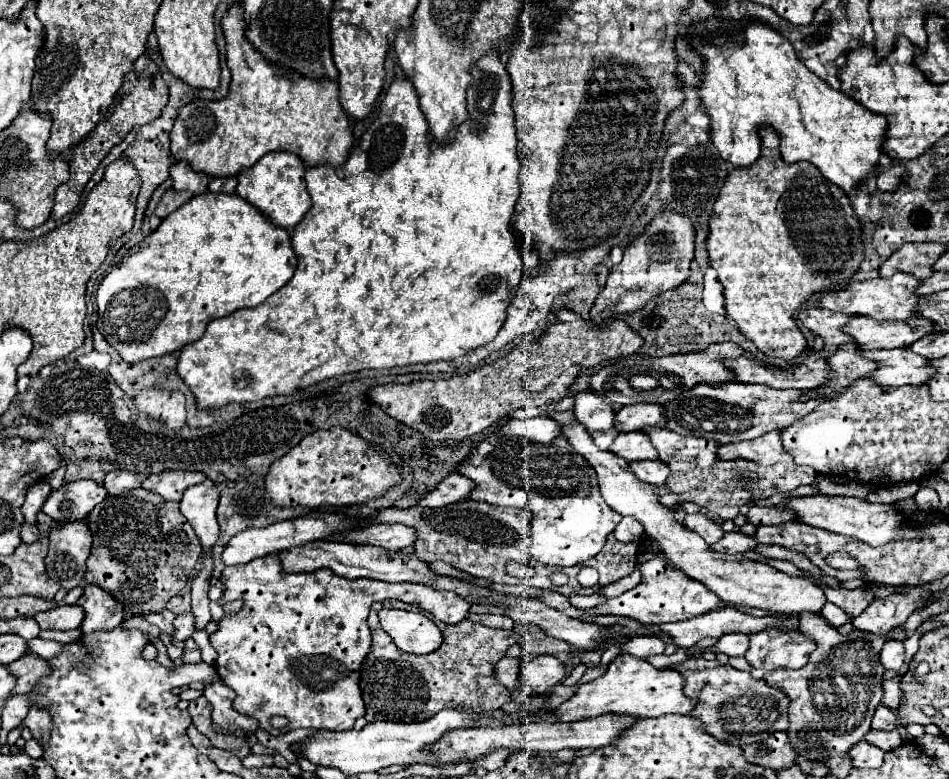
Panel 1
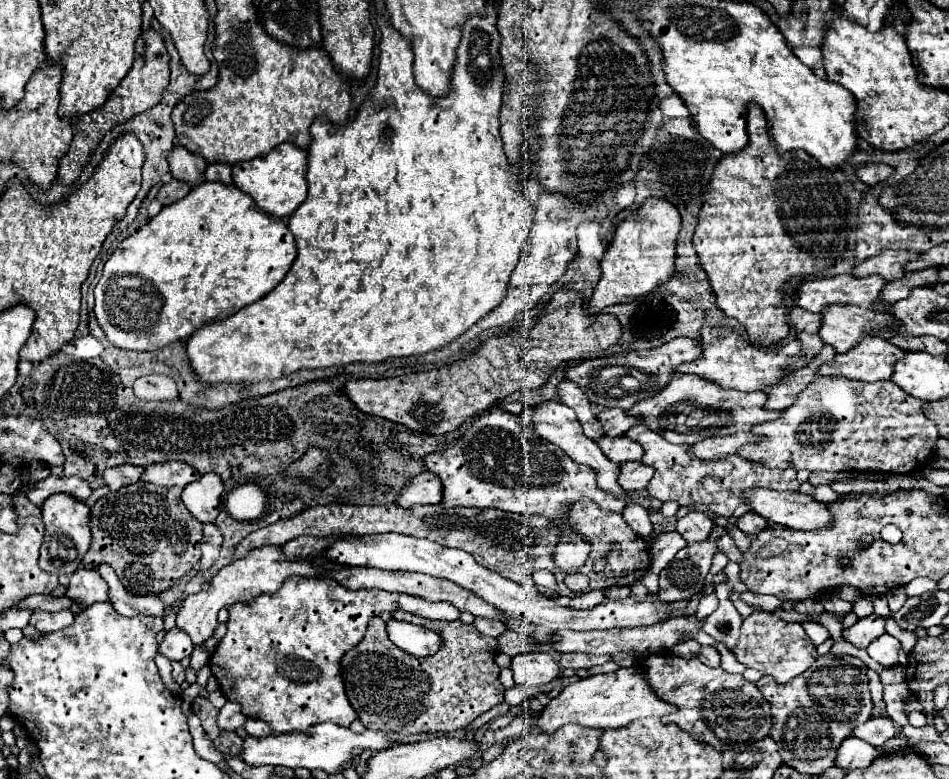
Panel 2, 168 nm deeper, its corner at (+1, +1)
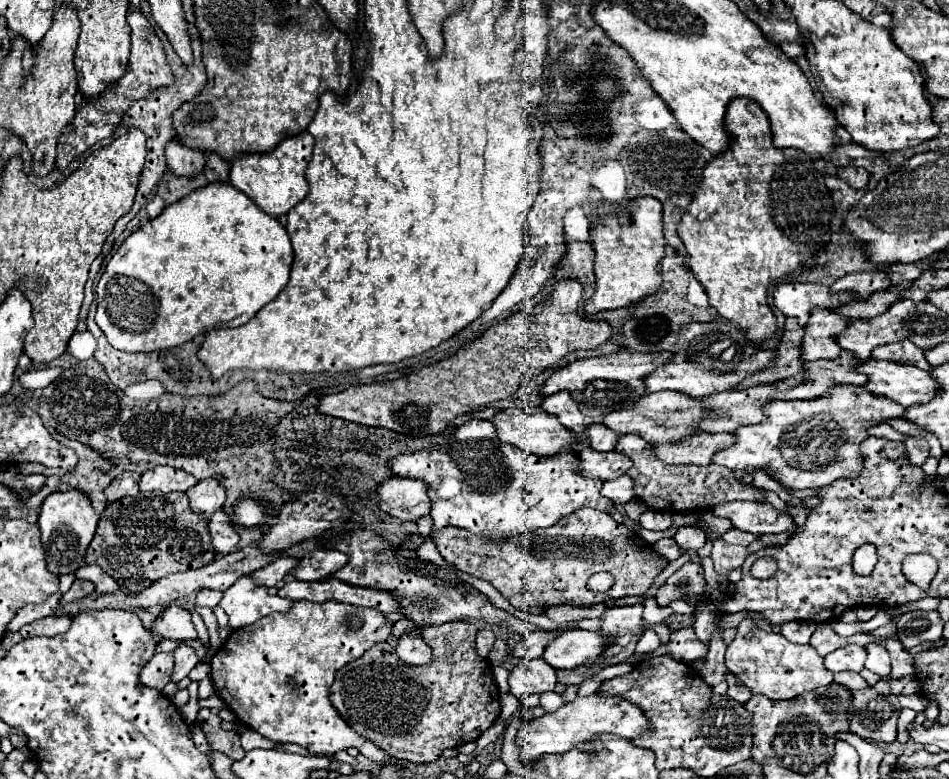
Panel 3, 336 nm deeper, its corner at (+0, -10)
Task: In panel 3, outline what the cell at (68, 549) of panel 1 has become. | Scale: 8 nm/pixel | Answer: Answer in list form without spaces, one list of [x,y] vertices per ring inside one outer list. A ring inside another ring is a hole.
[[[79,489],[69,491],[55,491],[51,497],[47,497],[41,505],[41,515],[37,519],[37,525],[41,529],[41,543],[47,555],[47,567],[55,575],[63,573],[75,573],[83,565],[85,551],[95,535],[99,515],[91,507],[89,497]]]

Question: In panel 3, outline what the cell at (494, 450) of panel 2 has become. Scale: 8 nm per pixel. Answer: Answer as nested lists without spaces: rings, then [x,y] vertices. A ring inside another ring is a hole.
[[[471,419],[453,429],[445,445],[403,453],[389,461],[393,475],[415,477],[429,485],[435,531],[451,525],[469,529],[477,537],[491,541],[507,541],[507,537],[529,533],[537,527],[551,527],[581,507],[599,511],[613,507],[613,503],[599,493],[603,483],[581,477],[577,465],[577,455],[569,451],[541,457],[515,445],[505,445],[495,437],[491,421],[481,419]]]

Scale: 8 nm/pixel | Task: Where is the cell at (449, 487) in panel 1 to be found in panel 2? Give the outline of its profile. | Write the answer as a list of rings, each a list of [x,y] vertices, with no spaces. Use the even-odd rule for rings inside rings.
[[[424,472],[412,478],[412,482],[406,488],[402,488],[402,494],[398,496],[398,504],[404,508],[410,508],[414,504],[440,504],[442,494],[444,494],[444,486],[440,478],[432,472]]]

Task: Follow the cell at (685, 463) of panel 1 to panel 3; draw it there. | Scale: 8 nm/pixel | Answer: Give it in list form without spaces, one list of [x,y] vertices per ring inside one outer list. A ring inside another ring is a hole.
[[[621,435],[619,445],[615,445],[615,451],[627,455],[633,461],[633,467],[629,469],[629,477],[635,483],[637,499],[641,499],[645,505],[659,511],[669,511],[669,513],[693,511],[693,509],[705,509],[717,503],[739,501],[739,499],[757,501],[765,493],[761,489],[755,489],[753,485],[741,485],[741,481],[735,479],[733,471],[713,463],[709,463],[707,467],[667,465],[655,457],[651,445],[647,445],[647,441],[643,441],[643,437],[639,435]]]

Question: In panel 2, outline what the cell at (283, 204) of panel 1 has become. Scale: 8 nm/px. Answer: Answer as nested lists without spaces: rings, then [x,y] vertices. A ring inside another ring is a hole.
[[[290,142],[280,144],[272,148],[268,154],[234,164],[232,176],[234,184],[252,196],[252,200],[258,204],[260,210],[264,210],[270,216],[276,218],[288,218],[308,196],[308,184],[306,184],[306,150],[298,150],[296,146],[290,146]]]

